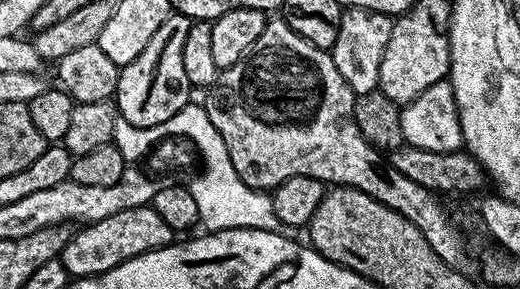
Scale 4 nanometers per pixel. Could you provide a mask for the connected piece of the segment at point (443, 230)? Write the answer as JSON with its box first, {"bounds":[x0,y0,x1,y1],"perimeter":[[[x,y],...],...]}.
{"bounds":[204,20,473,271],"perimeter":[[[269,20],[266,21],[263,36],[251,44],[249,51],[238,62],[231,64],[231,68],[218,73],[204,108],[219,136],[223,136],[223,144],[227,144],[235,172],[239,172],[243,181],[253,189],[269,192],[288,178],[311,176],[326,184],[350,186],[359,192],[367,192],[367,196],[387,204],[387,208],[411,220],[411,224],[423,232],[423,240],[435,248],[439,260],[456,270],[472,271],[473,258],[465,247],[465,234],[445,211],[441,203],[444,201],[434,191],[415,184],[415,180],[407,180],[407,176],[389,163],[382,151],[366,142],[355,124],[354,97],[347,80],[339,76],[339,68],[335,68],[330,51],[315,48],[315,44],[303,40],[303,36],[294,32],[284,20]]]}

